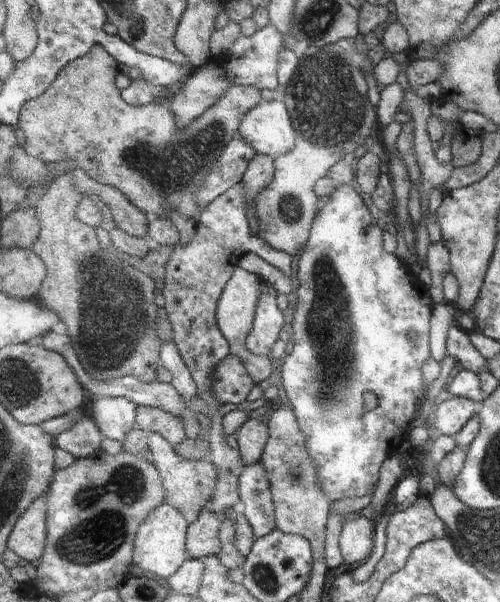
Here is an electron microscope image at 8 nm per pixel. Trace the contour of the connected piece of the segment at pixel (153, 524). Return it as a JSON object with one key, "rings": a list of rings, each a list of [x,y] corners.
{"rings":[[[164,501],[159,507],[155,508],[145,520],[144,525],[140,525],[138,533],[140,537],[136,539],[136,567],[142,571],[147,571],[158,575],[158,577],[170,577],[175,575],[178,570],[187,562],[188,554],[186,549],[187,530],[190,523],[185,518],[184,513],[170,502]]]}

